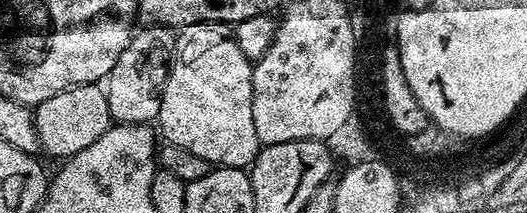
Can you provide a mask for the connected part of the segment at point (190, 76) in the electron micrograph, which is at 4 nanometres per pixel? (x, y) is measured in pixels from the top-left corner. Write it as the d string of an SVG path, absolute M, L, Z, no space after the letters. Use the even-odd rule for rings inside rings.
M193 23L178 30L174 38L173 60L163 87L157 129L166 144L191 151L201 159L210 161L212 166L246 170L261 148L257 127L253 127L253 62L241 55L241 47L235 42L234 36L218 37L207 31L208 23Z

